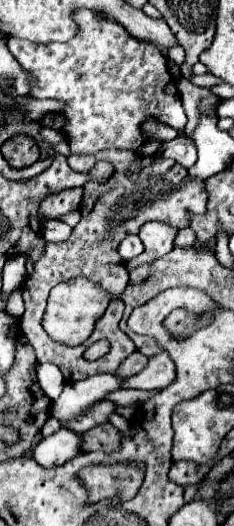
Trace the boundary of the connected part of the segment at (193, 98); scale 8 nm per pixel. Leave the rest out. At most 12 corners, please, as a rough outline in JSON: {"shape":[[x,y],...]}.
{"shape":[[181,78],[179,94],[187,118],[185,130],[197,126],[197,104],[203,96],[209,96],[207,88],[191,84]]}

